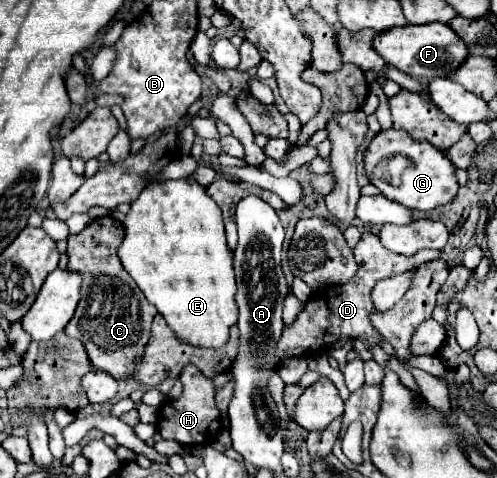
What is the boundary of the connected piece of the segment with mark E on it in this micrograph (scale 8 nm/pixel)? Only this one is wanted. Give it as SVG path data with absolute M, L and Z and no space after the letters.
M182 178L182 180L164 180L164 182L150 182L138 196L136 202L130 204L130 212L126 214L124 220L124 242L118 248L118 256L122 260L122 266L126 268L126 272L134 278L134 282L138 284L138 288L144 292L144 296L148 298L148 302L152 302L158 312L166 318L168 326L178 334L178 338L182 338L184 342L192 344L192 346L202 346L202 348L222 348L228 342L228 328L232 324L236 324L238 320L238 306L234 302L234 294L236 294L236 282L234 282L234 268L232 268L232 252L228 252L228 244L226 244L226 234L224 234L224 224L222 224L222 210L218 208L218 204L208 198L206 190L194 180L194 178Z

